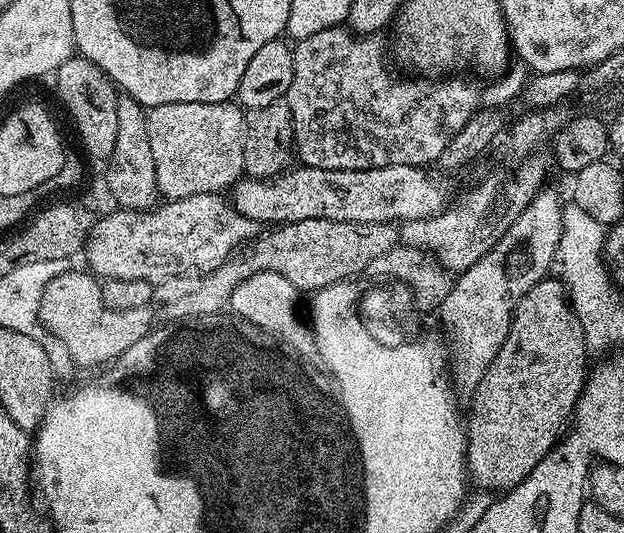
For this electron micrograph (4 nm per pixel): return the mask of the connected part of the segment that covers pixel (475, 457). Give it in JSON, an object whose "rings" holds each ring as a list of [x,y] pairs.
{"rings":[[[557,278],[540,280],[517,303],[507,338],[487,366],[487,374],[471,393],[473,405],[467,408],[467,472],[478,489],[504,494],[535,470],[537,463],[552,450],[572,417],[581,389],[585,387],[587,347],[583,327],[569,301],[565,285]]]}

